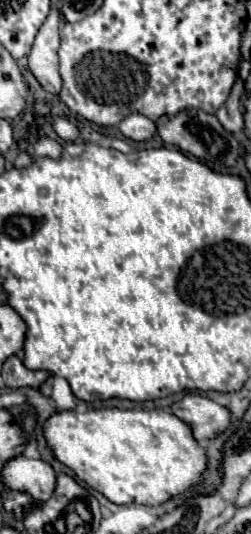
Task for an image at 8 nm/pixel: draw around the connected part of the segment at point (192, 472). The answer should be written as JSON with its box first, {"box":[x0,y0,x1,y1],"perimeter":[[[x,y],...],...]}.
{"box":[46,409,208,505],"perimeter":[[[94,409],[88,413],[62,411],[48,419],[46,439],[60,463],[70,467],[78,479],[100,491],[112,503],[138,503],[138,505],[162,505],[170,497],[182,495],[190,487],[202,483],[208,465],[206,449],[194,439],[188,423],[166,411],[144,409]]]}

